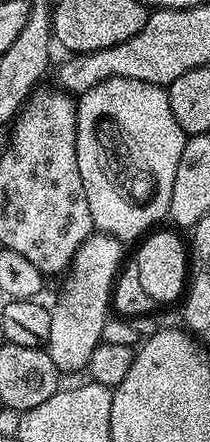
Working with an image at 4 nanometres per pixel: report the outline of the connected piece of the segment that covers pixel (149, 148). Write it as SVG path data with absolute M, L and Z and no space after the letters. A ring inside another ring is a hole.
M107 79L79 96L76 121L80 124L78 133L81 137L76 142L78 173L82 173L82 189L86 189L93 228L121 241L139 240L159 224L156 222L160 218L163 220L167 216L170 193L174 189L174 173L178 173L178 161L182 161L182 149L186 142L182 125L174 121L167 90L146 81ZM96 115L120 115L120 123L124 123L124 127L132 127L132 135L140 139L140 147L144 147L144 155L148 155L148 163L156 167L156 179L160 179L160 195L156 195L156 203L152 203L152 207L144 207L144 211L140 211L140 207L128 207L124 199L116 199L116 191L108 187L108 179L100 179L100 163L92 159L92 155L96 155L96 143L87 138L92 134L88 125L96 119Z

